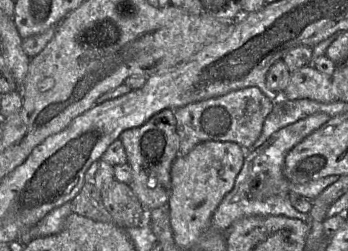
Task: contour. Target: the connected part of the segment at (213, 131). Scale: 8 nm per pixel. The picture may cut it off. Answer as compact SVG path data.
M247 87L175 109L179 155L187 155L197 144L206 141L234 142L243 149L250 148L260 136L273 104L258 88Z

